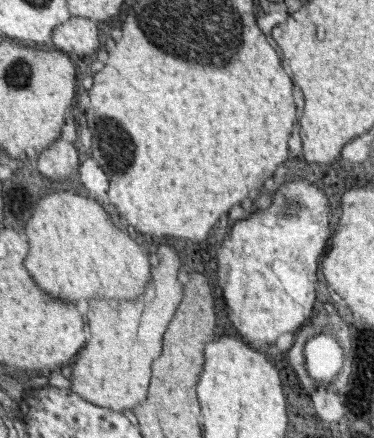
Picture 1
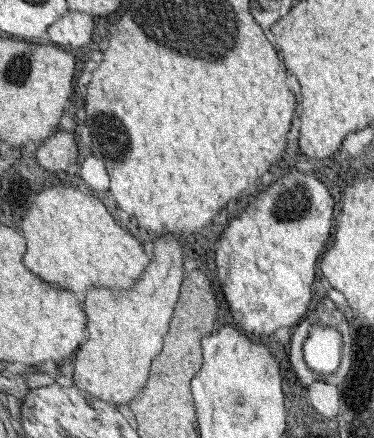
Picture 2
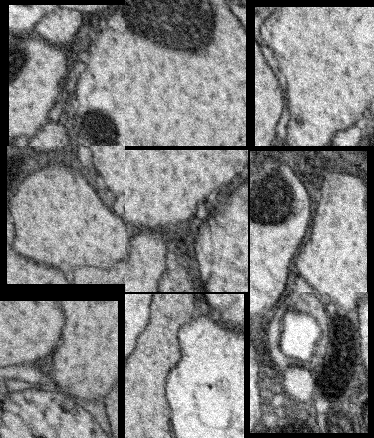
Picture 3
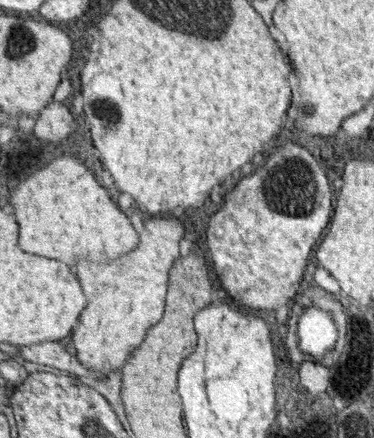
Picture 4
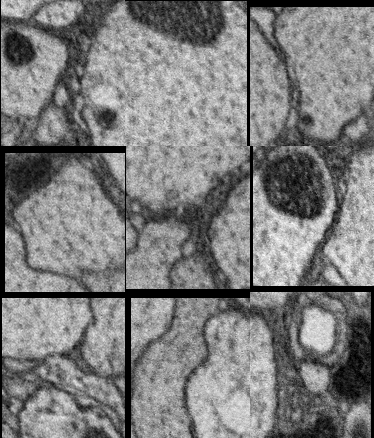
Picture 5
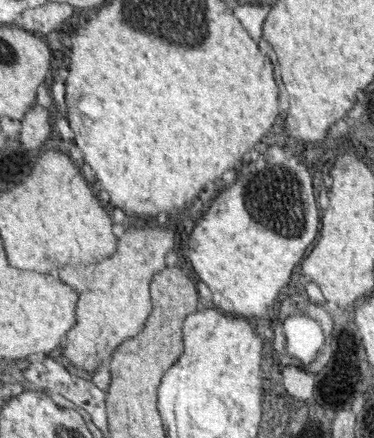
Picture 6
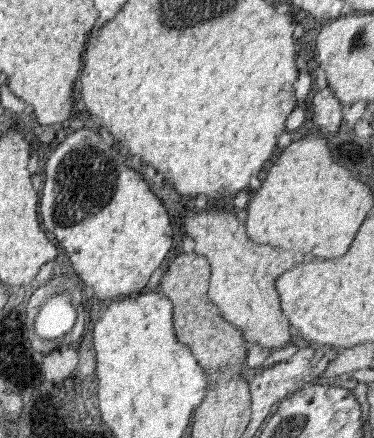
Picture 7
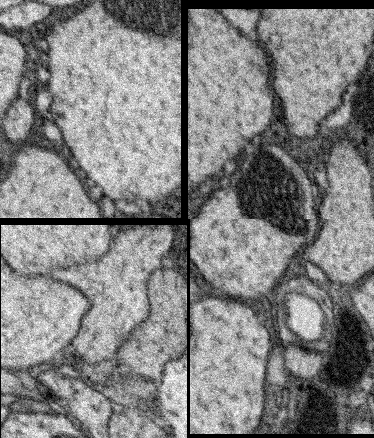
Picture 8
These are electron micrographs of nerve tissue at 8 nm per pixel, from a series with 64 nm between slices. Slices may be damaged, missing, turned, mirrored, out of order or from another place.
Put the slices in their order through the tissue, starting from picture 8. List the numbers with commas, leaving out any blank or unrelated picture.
8, 7, 6, 5, 4, 3, 2, 1

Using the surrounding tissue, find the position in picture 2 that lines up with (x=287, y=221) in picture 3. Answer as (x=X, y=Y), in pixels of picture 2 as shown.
(x=311, y=220)

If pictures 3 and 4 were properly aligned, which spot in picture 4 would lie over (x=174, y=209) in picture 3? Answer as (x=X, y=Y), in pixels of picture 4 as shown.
(x=190, y=200)

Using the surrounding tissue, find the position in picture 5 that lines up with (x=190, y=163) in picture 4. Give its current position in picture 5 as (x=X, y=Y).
(x=193, y=168)

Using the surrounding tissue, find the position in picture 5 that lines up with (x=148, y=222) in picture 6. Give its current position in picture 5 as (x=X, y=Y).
(x=164, y=208)

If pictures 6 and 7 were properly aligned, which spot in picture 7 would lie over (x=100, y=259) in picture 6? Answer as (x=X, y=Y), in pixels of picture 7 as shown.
(x=257, y=250)

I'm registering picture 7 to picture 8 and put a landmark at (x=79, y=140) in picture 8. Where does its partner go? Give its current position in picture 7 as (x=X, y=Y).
(x=269, y=125)

